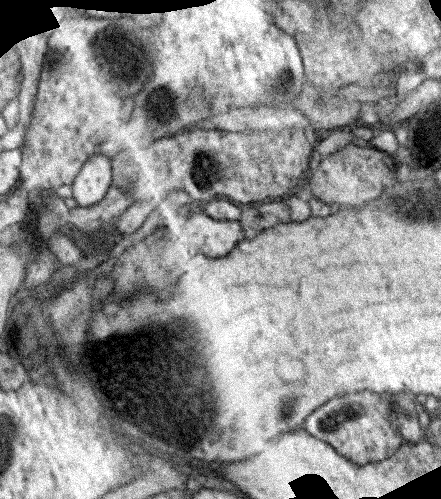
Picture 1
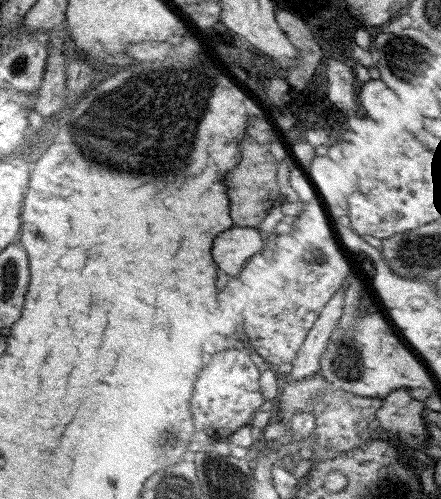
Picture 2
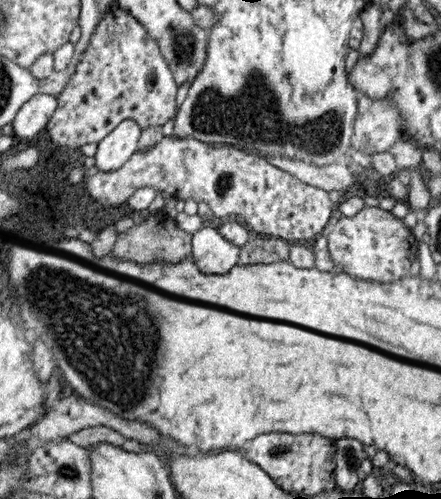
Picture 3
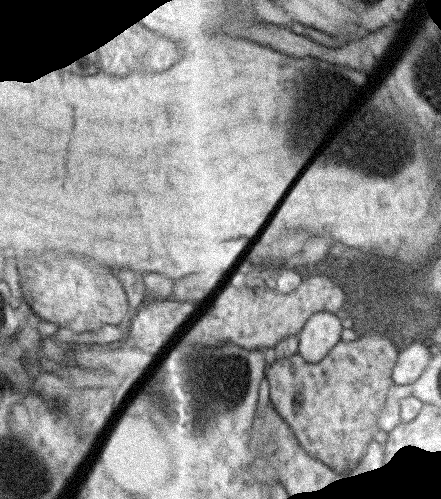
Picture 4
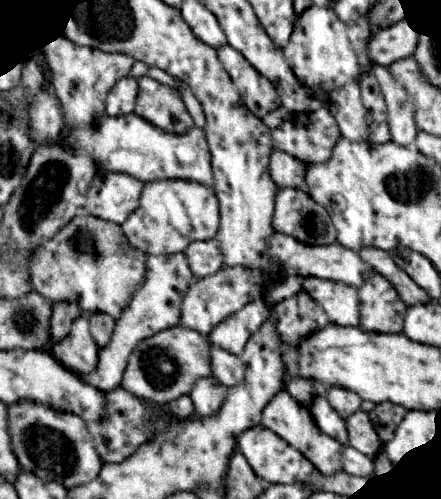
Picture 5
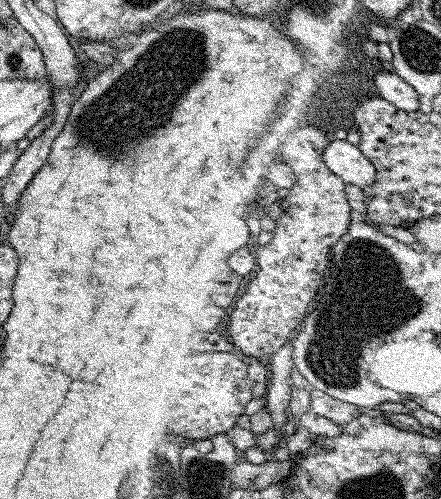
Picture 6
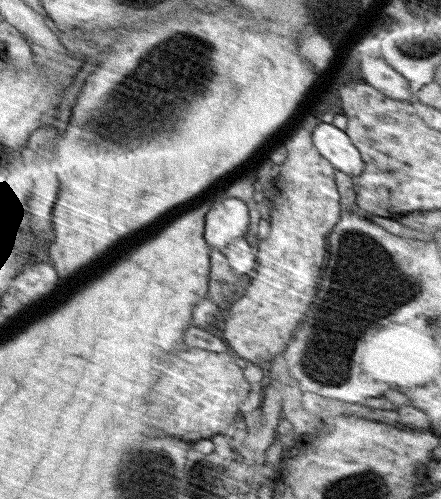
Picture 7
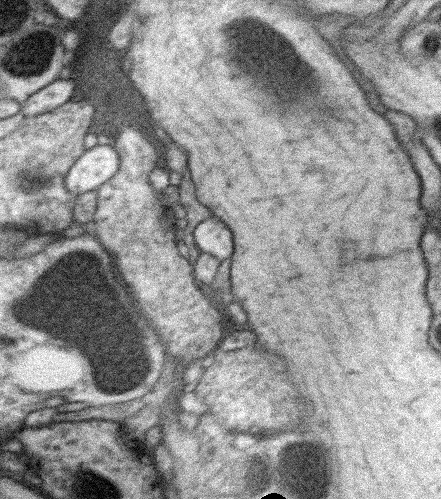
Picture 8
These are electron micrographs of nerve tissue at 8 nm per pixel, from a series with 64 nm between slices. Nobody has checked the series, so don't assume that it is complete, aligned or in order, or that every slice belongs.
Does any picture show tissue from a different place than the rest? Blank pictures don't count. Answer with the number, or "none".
5

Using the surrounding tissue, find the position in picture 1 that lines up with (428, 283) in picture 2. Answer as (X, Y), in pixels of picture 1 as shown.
(145, 37)

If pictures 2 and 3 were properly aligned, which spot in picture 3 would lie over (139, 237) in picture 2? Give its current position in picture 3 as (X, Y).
(225, 324)

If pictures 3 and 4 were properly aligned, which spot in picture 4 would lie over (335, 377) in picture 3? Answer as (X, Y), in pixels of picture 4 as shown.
(99, 140)

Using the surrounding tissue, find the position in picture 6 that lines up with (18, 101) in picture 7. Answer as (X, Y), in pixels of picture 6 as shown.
(23, 100)

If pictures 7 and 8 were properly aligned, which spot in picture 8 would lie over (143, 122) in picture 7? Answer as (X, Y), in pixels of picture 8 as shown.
(293, 105)

